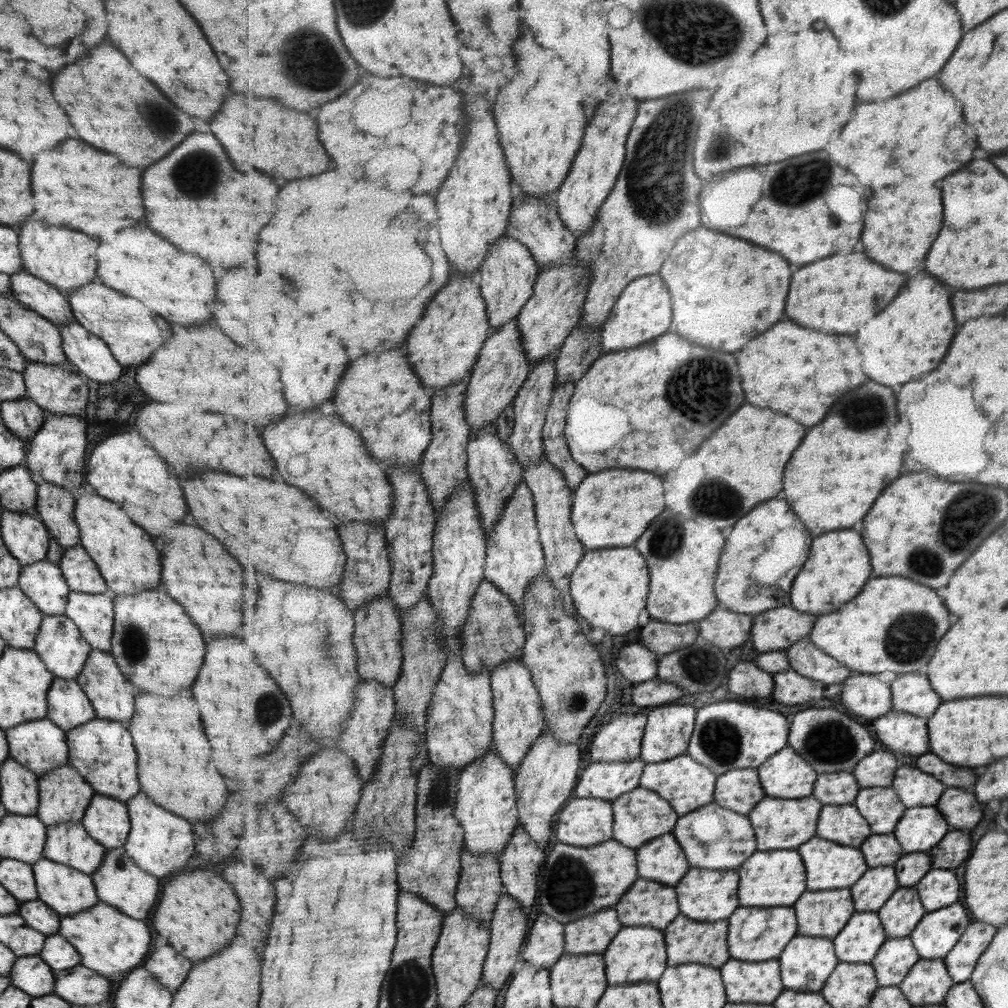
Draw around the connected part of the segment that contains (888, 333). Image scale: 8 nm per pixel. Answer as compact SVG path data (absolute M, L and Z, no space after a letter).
M943 282L941 292L933 290L919 290L917 292L903 292L893 300L889 308L885 308L879 316L871 318L867 326L855 334L855 346L865 356L867 374L871 380L879 380L879 384L897 386L919 378L925 372L935 370L949 352L953 336L957 334L957 322L951 308L951 294L945 290Z

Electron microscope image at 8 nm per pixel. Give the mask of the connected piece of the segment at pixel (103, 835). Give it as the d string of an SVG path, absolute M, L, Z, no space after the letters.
M94 794L80 820L87 836L106 851L123 847L130 829L130 820L123 802Z

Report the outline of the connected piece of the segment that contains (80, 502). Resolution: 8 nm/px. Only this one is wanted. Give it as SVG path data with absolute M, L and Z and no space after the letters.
M81 490L74 495L74 521L78 526L79 544L96 564L108 593L129 596L159 586L161 566L151 538L137 528L113 502L99 496L89 496Z

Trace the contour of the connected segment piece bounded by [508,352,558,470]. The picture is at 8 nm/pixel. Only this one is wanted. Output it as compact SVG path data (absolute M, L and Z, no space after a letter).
M554 352L546 356L537 367L532 367L526 384L523 384L513 404L514 427L512 435L508 437L508 444L514 449L524 470L525 466L532 466L545 457L543 430L557 384L557 358L558 352Z

